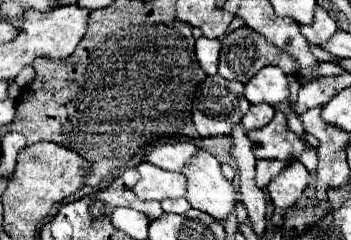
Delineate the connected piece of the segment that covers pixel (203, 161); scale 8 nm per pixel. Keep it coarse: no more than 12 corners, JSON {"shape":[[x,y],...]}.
{"shape":[[211,153],[183,169],[193,209],[225,221],[239,191]]}

